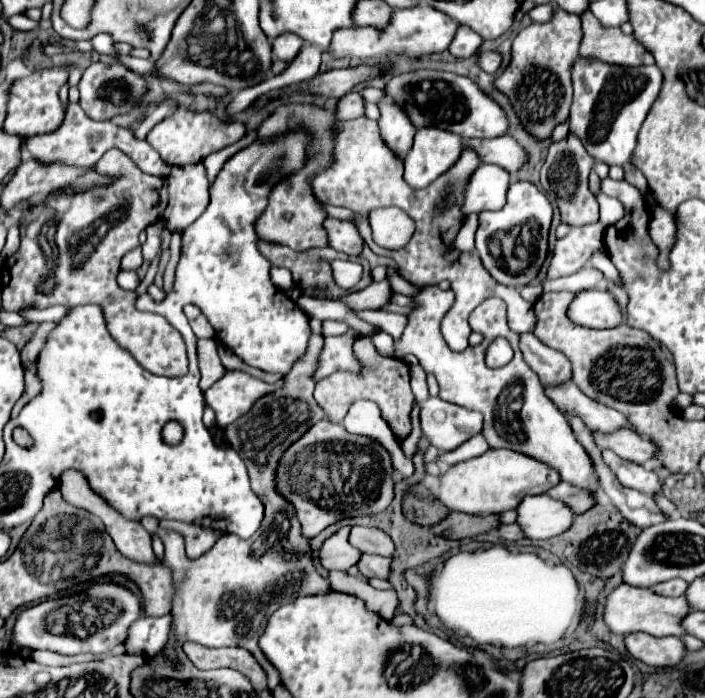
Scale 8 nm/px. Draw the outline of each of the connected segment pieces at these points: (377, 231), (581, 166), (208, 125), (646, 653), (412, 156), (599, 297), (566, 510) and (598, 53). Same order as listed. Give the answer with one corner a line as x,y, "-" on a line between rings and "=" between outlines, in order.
374,208
368,212
368,222
374,228
374,238
390,250
404,248
414,232
414,220
400,208
=
572,132
560,142
550,142
546,162
542,164
542,170
540,170
540,182
548,198
556,200
562,214
562,222
570,226
584,226
584,224
598,222
598,202
588,188
588,174
594,162
596,160
584,150
582,142
=
180,106
176,108
174,114
164,118
150,130
148,142
152,144
152,148
160,152
162,160
168,162
170,166
186,166
186,164
202,162
204,156
228,144
238,142
244,134
246,134
246,124
240,120
220,120
210,112
198,112
198,110
=
644,632
626,636
626,648
636,660
642,660
644,664
654,668
676,666
686,656
682,638
672,638
672,636
656,638
=
424,126
416,132
414,144
404,158
404,180
412,188
424,188
444,174
460,156
462,140
454,132
=
600,288
578,292
576,300
568,308
568,316
576,320
576,324
588,328
614,328
624,320
616,298
608,290
=
548,494
526,496
518,508
518,524
526,538
548,540
570,530
576,514
568,504
550,498
=
590,10
582,14
582,56
616,66
654,64
654,58
634,36
626,36
620,28
604,28

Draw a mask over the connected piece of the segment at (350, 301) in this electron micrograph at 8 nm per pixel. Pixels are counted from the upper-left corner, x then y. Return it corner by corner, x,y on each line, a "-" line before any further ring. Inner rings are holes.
386,278
382,282
370,284
360,292
352,292
350,296
344,296
342,302
354,310
378,310
390,304
390,298
392,298
392,288
390,288
390,280

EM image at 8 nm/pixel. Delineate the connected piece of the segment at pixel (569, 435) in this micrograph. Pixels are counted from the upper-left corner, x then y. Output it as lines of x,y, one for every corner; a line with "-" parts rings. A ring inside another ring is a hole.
426,286
414,300
416,306
410,314
406,330
400,340
394,340
394,356
404,358
408,354
414,354
420,360
420,366
428,374
436,376
442,400
484,414
482,434
486,436
490,448
512,448
528,456
536,456
536,460
544,460
552,468
556,468
562,480
582,488
594,488
592,462
588,460
584,448
580,448
580,442
576,442
576,436
566,416
546,396
536,372
524,362
522,352
518,348
520,334
512,332
506,322
504,300
488,298
476,308
476,312
472,312
472,328
474,332
484,334
484,340
478,346
466,348
464,352
450,350
440,332
440,322
454,304
454,292
444,292
438,286
-
496,336
504,336
510,340
514,348
514,358
502,368
488,368
484,364
484,352

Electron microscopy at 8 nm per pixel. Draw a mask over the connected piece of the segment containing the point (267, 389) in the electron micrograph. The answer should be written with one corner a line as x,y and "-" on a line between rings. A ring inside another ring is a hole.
226,370
226,374
216,382
212,388
204,392
208,406
214,410
218,426
224,428
232,422
236,422
240,416
244,416
256,400
262,396
276,392
284,386
284,378
276,384
266,384
258,378
254,378
254,384
238,374
248,374
242,370

